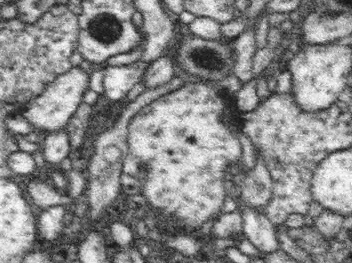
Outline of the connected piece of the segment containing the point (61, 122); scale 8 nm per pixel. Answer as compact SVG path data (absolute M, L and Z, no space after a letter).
M72 66L70 71L53 80L40 96L27 102L19 114L31 123L37 132L48 134L62 132L68 126L79 104L83 102L82 96L88 89L90 89L89 72L83 71L79 66Z

